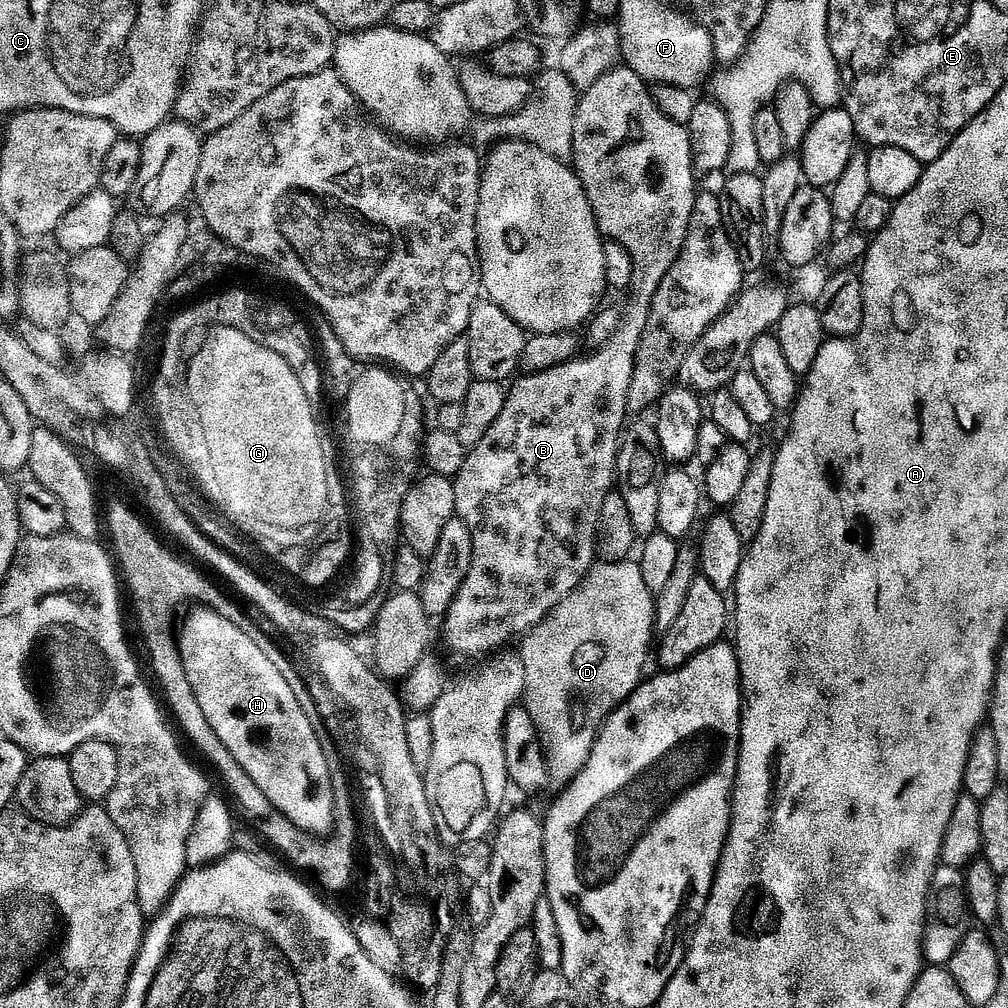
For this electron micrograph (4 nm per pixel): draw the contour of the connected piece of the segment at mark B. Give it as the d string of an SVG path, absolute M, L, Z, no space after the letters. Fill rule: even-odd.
M627 66L612 68L605 76L598 78L598 82L594 82L594 86L590 86L582 93L580 105L576 108L576 117L574 118L574 150L570 160L574 165L576 177L580 179L586 190L588 201L596 215L596 224L600 227L600 235L604 237L605 241L621 244L634 262L634 278L630 289L632 301L626 306L623 305L624 317L622 322L618 326L618 330L614 330L612 337L595 350L592 350L589 356L587 354L581 355L575 360L568 360L562 366L554 366L545 372L521 375L511 385L513 388L509 387L507 389L508 397L506 398L506 406L502 406L502 414L498 414L494 426L490 426L490 430L486 430L486 438L482 438L482 442L478 442L470 449L462 470L454 477L456 516L462 522L466 522L466 526L470 530L470 538L474 542L474 558L470 562L470 574L466 574L466 578L450 606L448 615L443 617L442 624L444 624L445 646L454 655L461 656L464 660L477 659L476 661L479 661L481 658L491 657L493 654L499 653L505 646L511 645L508 643L511 642L512 636L517 636L517 638L527 636L543 620L547 620L548 615L561 602L566 598L570 598L570 594L574 594L574 590L578 590L578 586L588 577L588 573L592 571L598 560L600 519L608 501L608 493L613 491L614 485L617 483L616 459L620 453L620 441L624 434L626 421L630 416L628 406L630 384L634 382L636 359L646 334L646 326L650 323L652 299L654 294L658 294L658 286L662 286L662 278L666 278L666 274L670 274L670 266L674 266L678 254L682 254L690 230L690 218L694 214L694 202L698 195L698 187L696 188L698 173L695 164L692 162L692 135L689 134L685 125L674 122L660 109L659 105L656 104L655 95L650 91L650 88L648 92L648 88L649 85L646 81L632 68Z

